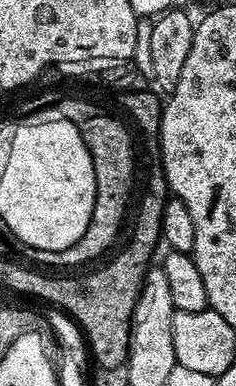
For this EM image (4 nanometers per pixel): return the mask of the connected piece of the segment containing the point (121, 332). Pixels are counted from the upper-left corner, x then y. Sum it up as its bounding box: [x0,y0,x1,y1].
[18,178,168,368]

